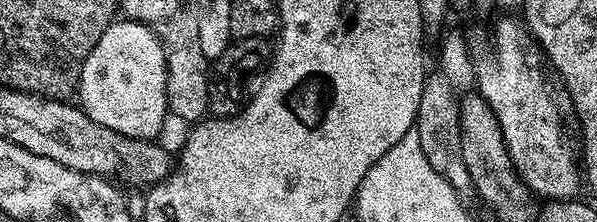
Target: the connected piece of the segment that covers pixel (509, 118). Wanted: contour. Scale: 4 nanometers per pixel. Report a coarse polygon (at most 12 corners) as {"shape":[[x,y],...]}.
{"shape":[[502,16],[474,80],[518,178],[579,195],[580,164],[521,19]]}

